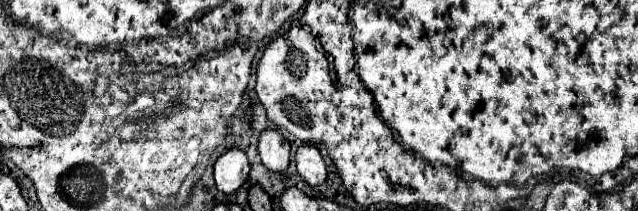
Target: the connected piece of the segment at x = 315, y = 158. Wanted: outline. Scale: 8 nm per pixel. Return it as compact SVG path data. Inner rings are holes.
M304 145L296 151L296 167L302 179L310 185L322 185L326 181L326 163L320 155L320 151L312 145Z

